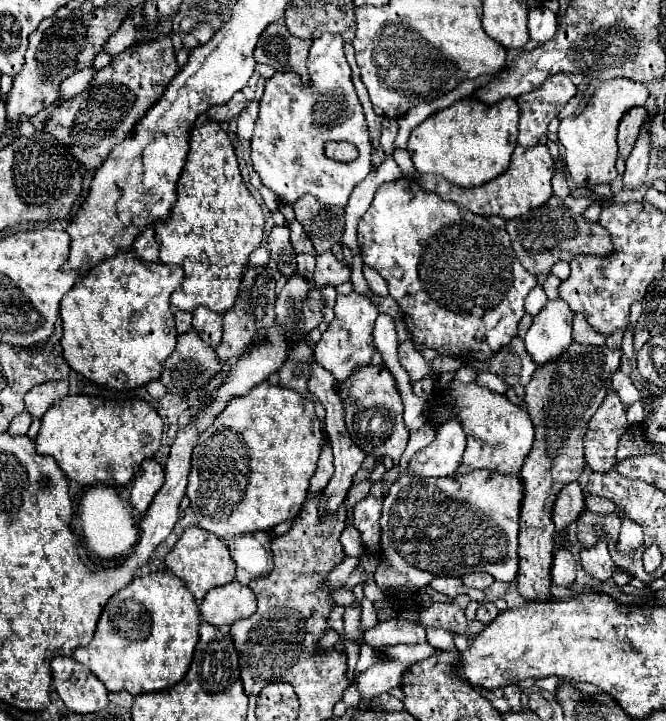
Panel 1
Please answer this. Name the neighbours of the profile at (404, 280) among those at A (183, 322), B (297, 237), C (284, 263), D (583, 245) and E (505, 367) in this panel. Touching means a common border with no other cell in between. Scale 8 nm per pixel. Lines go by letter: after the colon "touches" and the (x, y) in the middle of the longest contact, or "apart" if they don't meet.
A: apart
B: apart
C: apart
D: touches (517, 256)
E: touches (501, 349)

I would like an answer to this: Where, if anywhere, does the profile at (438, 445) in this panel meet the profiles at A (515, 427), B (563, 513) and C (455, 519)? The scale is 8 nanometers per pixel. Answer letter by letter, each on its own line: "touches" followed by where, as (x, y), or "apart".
A: touches (466, 440)
B: apart
C: touches (429, 477)

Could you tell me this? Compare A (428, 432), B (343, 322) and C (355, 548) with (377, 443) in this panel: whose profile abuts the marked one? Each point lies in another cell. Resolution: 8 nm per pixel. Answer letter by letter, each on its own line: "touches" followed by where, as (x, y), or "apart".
A: touches (406, 445)
B: touches (352, 372)
C: apart

